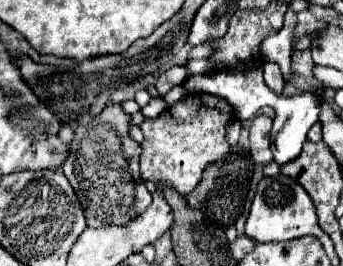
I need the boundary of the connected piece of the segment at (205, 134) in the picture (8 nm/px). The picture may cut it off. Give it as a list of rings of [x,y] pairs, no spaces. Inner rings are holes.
[[[196,93],[168,107],[158,119],[146,119],[140,129],[144,133],[140,173],[144,181],[168,181],[176,191],[188,195],[200,181],[208,163],[222,159],[230,145],[226,141],[226,125],[232,119],[232,107],[208,93]]]

